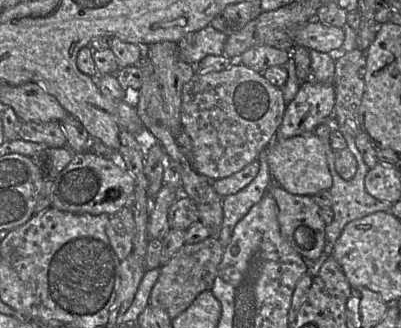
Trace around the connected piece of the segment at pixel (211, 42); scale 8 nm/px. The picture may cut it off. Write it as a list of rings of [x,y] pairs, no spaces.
[[[210,24],[187,35],[187,38],[183,37],[177,42],[179,56],[186,63],[195,64],[207,55],[222,55],[224,53],[227,35]]]

